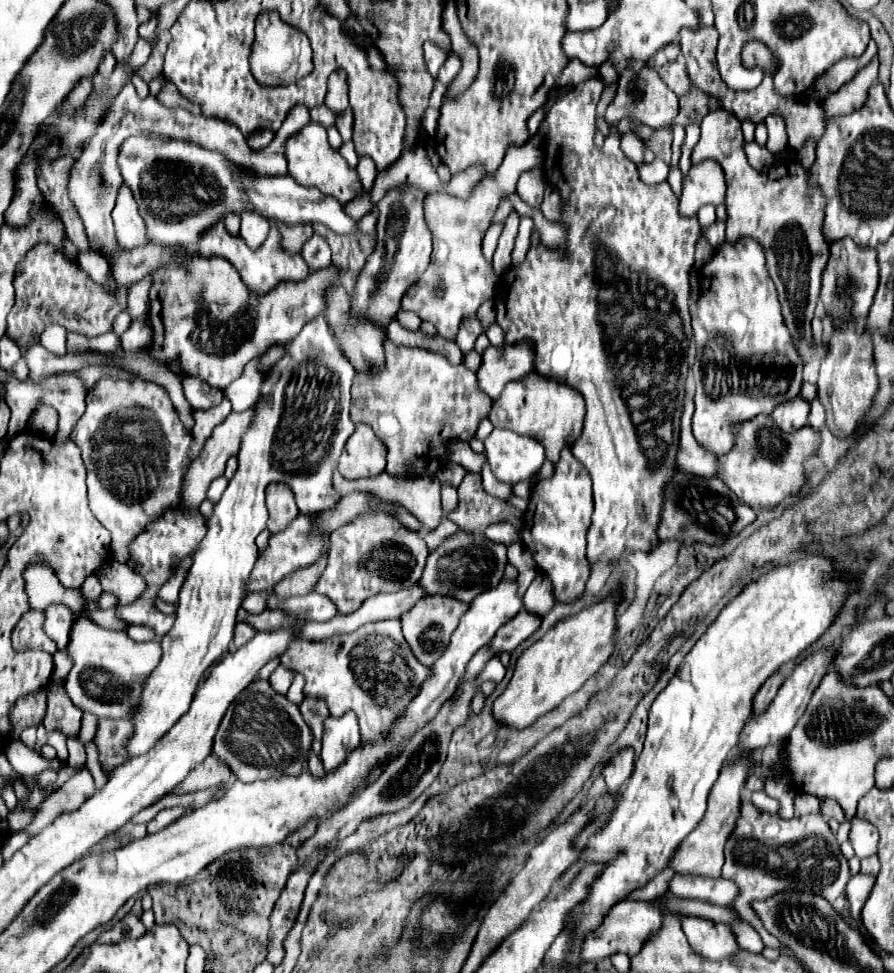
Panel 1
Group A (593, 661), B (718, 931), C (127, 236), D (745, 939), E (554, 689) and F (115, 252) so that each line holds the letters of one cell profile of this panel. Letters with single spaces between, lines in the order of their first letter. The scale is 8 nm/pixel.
A E
B
C
D
F

